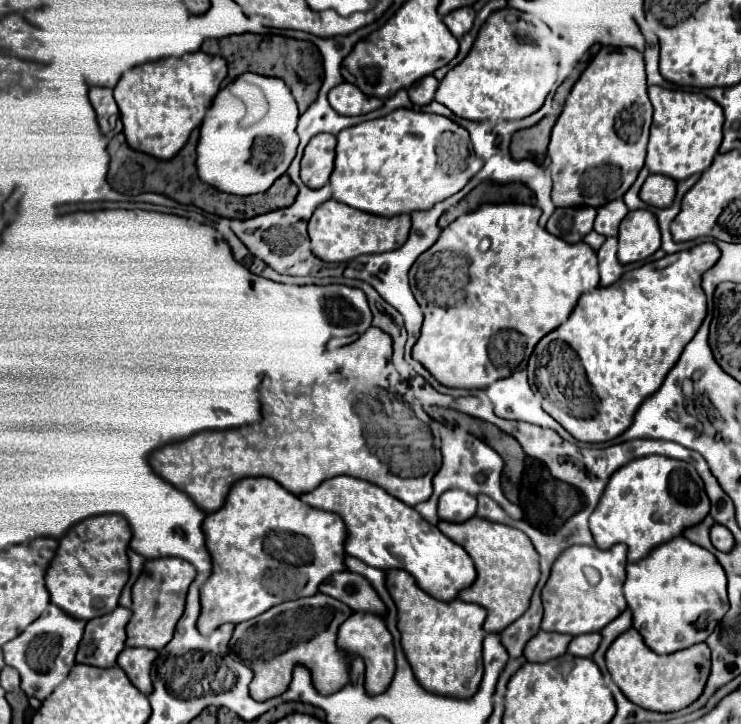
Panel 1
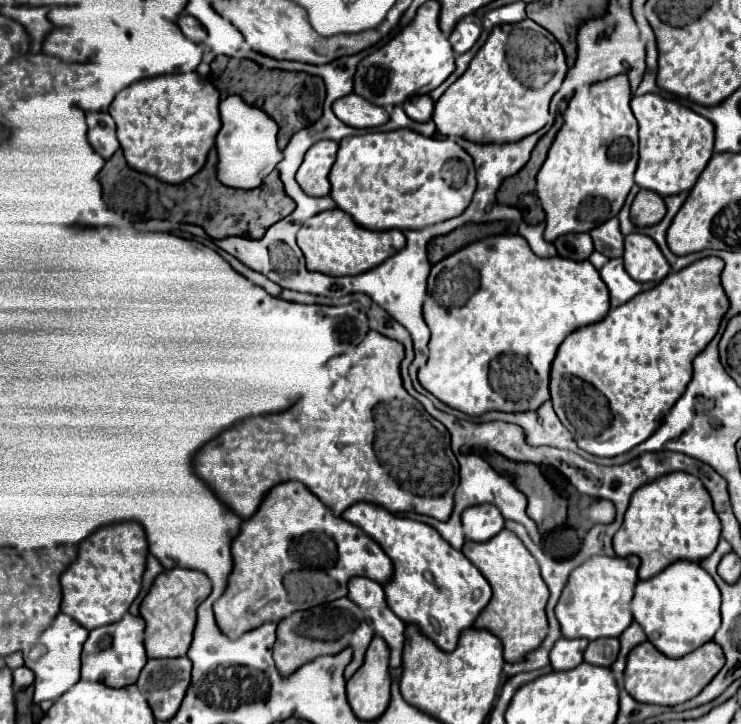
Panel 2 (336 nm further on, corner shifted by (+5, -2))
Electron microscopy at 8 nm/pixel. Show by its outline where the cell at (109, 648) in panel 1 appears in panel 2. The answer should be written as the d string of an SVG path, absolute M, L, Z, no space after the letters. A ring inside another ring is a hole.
M126 613L118 623L98 627L90 631L88 641L82 651L82 679L100 681L108 687L126 687L138 681L142 667L146 665L146 649L144 649L144 619Z

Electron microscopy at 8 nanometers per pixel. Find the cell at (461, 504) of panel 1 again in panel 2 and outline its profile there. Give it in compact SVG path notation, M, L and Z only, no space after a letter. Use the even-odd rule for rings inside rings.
M484 503L464 511L464 535L470 541L488 541L504 529L504 517L496 505Z

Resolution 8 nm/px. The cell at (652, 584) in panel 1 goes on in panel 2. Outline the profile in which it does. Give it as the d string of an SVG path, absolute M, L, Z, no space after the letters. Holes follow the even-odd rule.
M676 561L656 577L648 581L638 581L636 595L632 599L632 615L642 625L648 641L668 657L682 657L708 643L720 627L720 589L714 579L692 561Z

